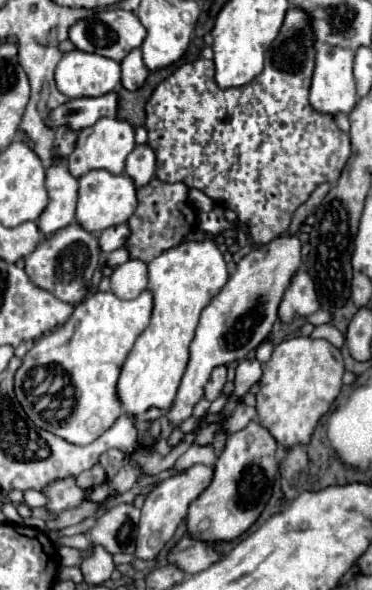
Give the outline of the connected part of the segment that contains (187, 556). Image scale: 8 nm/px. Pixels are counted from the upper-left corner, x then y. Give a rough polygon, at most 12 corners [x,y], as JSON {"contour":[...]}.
{"contour":[[183,536],[167,564],[197,574],[221,556],[207,542]]}

